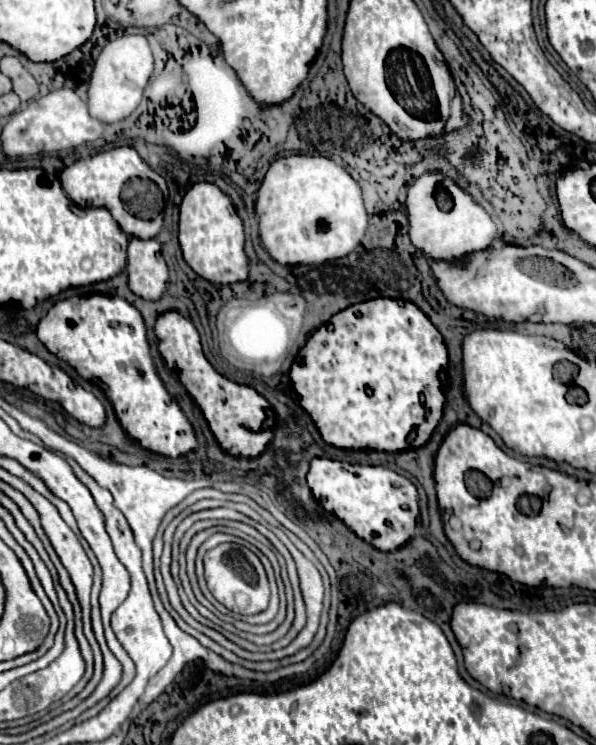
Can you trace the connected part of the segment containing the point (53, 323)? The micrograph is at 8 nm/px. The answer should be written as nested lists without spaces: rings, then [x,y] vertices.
[[[92,294],[55,302],[47,312],[47,316],[39,322],[37,336],[51,354],[65,360],[69,366],[73,366],[85,380],[97,380],[105,386],[105,394],[115,408],[119,424],[123,426],[127,436],[133,438],[141,448],[167,458],[177,458],[191,452],[197,446],[197,438],[189,420],[185,418],[179,404],[167,394],[161,378],[155,372],[155,366],[149,354],[147,336],[145,336],[143,316],[127,300],[119,296]]]

